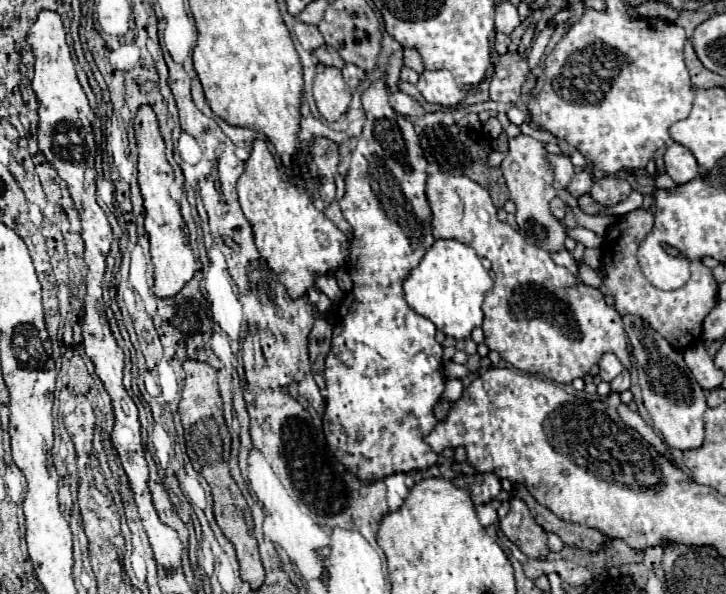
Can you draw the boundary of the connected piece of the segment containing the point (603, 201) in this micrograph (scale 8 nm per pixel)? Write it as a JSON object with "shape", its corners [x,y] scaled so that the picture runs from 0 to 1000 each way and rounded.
{"shape":[[[829,298],[818,305],[813,328],[829,345],[829,348],[843,348],[854,338],[860,338],[868,328],[871,315],[862,301],[854,298]]]}

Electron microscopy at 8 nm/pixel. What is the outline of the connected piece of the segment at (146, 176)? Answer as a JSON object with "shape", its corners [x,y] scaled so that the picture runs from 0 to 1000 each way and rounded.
{"shape":[[[196,177],[185,197],[185,224],[190,249],[190,311],[198,332],[198,386],[207,399],[207,429],[212,443],[212,497],[220,503],[240,500],[270,460],[270,439],[262,409],[251,389],[253,372],[245,342],[234,332],[234,311],[240,305],[240,288],[226,261],[226,237],[218,217],[215,194],[209,180]]]}

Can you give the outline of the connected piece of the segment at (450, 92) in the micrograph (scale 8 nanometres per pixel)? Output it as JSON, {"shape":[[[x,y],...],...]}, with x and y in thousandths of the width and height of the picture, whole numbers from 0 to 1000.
{"shape":[[[614,116],[584,120],[573,140],[573,150],[590,173],[601,173],[609,180],[628,180],[639,163],[623,123],[617,123]]]}

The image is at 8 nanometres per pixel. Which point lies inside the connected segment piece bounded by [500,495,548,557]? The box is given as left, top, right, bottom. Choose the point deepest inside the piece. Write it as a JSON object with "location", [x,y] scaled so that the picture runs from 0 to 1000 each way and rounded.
{"location":[715,886]}

